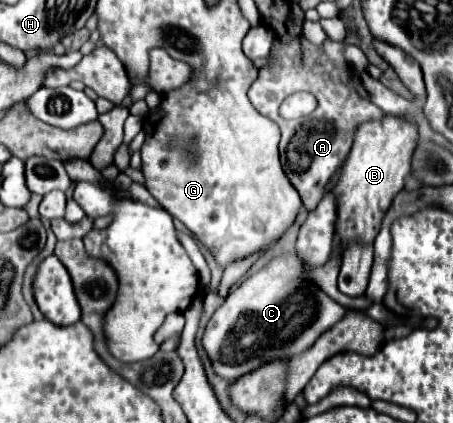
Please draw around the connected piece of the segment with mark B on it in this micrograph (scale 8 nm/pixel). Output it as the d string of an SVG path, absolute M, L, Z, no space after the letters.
M385 114L381 120L369 120L357 126L353 148L343 164L341 178L333 188L339 212L337 236L343 246L347 246L351 240L361 242L375 240L383 214L387 212L395 194L403 190L405 178L411 172L411 156L417 148L417 142L419 142L417 124L401 116Z

